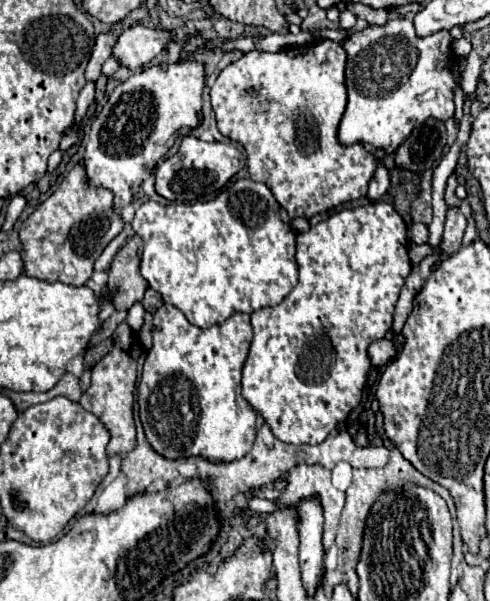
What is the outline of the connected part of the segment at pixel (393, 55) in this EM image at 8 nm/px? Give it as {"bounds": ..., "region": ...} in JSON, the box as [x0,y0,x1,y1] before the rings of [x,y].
{"bounds":[338,18,466,154],"region":[[[392,18],[384,26],[354,30],[342,46],[348,54],[348,106],[338,128],[342,144],[360,142],[394,154],[412,128],[426,118],[444,122],[454,116],[454,90],[466,60],[454,54],[454,38],[448,30],[420,38],[412,20]]]}

